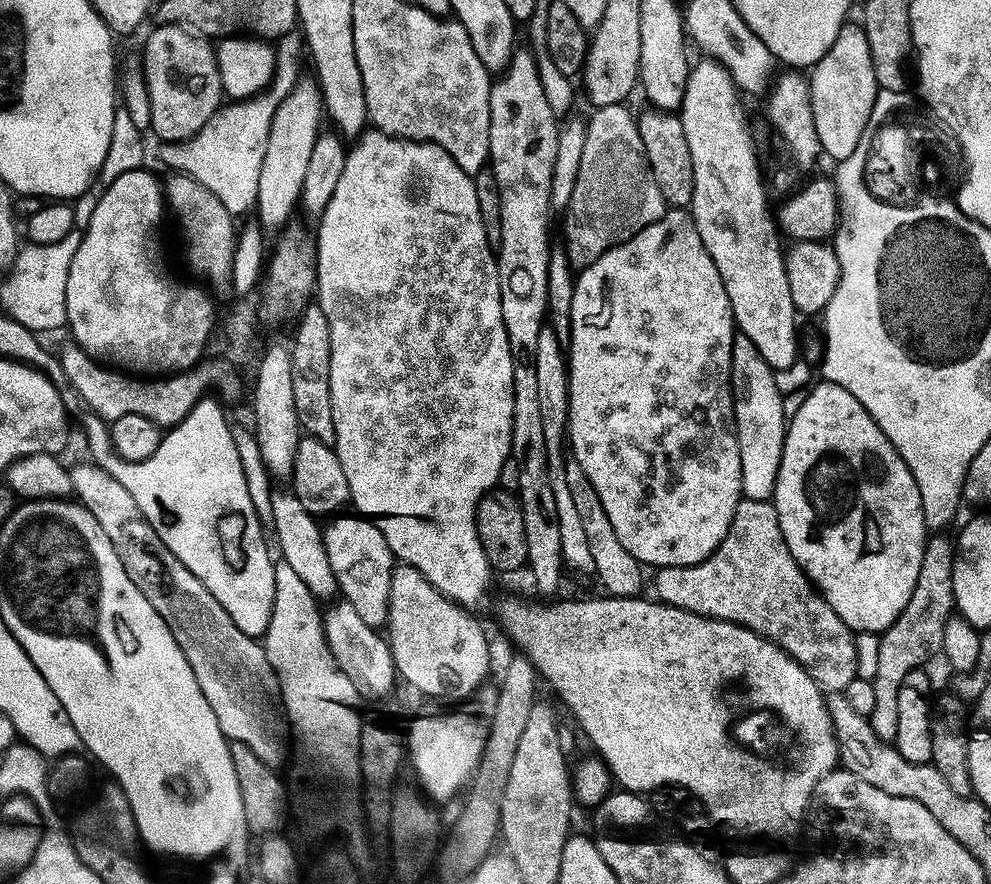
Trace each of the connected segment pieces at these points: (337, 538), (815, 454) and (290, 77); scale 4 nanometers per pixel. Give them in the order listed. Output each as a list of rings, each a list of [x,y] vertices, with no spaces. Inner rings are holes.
[[[359,514],[344,515],[333,515],[327,521],[329,524],[323,525],[326,558],[330,558],[330,570],[334,570],[339,595],[350,606],[354,606],[358,618],[362,618],[366,626],[380,630],[388,623],[394,557],[382,530],[378,530],[378,526],[374,526],[371,520]]]
[[[827,382],[816,386],[809,391],[798,414],[786,424],[774,495],[782,538],[786,538],[794,562],[811,580],[812,587],[853,633],[883,634],[902,614],[910,594],[914,594],[914,582],[918,582],[924,546],[930,535],[930,529],[924,525],[918,482],[914,482],[914,474],[910,474],[890,438],[882,434],[878,422],[870,418],[850,390]]]
[[[293,30],[280,37],[276,48],[276,66],[270,81],[269,90],[261,90],[245,99],[225,103],[216,113],[188,140],[168,142],[163,145],[164,160],[176,174],[192,176],[233,218],[240,218],[256,200],[259,171],[262,167],[264,143],[270,134],[271,120],[281,99],[291,93],[298,81],[298,56],[305,51],[306,45],[299,31]]]

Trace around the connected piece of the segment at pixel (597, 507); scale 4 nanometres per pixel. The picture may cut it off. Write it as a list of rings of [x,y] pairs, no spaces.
[[[567,457],[564,461],[566,482],[569,484],[569,493],[573,497],[573,503],[577,513],[581,517],[581,525],[585,531],[586,543],[589,545],[590,558],[594,561],[594,574],[598,578],[602,589],[607,595],[616,597],[637,597],[642,588],[643,567],[637,562],[614,533],[614,526],[598,499],[598,492],[594,490],[590,480],[586,478],[582,466],[578,465],[575,457]]]

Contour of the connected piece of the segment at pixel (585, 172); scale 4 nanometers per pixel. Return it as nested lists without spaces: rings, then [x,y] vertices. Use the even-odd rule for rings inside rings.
[[[615,104],[614,106],[602,106],[595,109],[591,113],[592,117],[586,120],[586,147],[582,150],[582,162],[578,166],[578,178],[574,182],[574,194],[570,194],[570,202],[568,203],[564,216],[564,236],[568,241],[563,241],[563,247],[568,252],[569,260],[573,269],[579,270],[587,268],[589,264],[596,261],[599,256],[606,250],[617,248],[619,244],[625,244],[631,236],[636,236],[646,226],[650,226],[655,220],[661,220],[666,211],[666,205],[662,198],[662,190],[658,190],[658,182],[654,182],[654,174],[650,170],[650,166],[646,162],[646,154],[642,150],[642,134],[638,134],[638,126],[636,125],[636,116],[634,112],[628,109],[624,104]]]

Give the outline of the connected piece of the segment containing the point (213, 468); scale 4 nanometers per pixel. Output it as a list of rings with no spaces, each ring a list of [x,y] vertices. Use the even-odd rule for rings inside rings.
[[[219,399],[199,400],[182,418],[182,422],[172,425],[160,437],[160,445],[154,454],[144,461],[123,460],[115,452],[111,442],[109,425],[101,416],[85,415],[84,440],[88,443],[91,463],[98,465],[106,474],[113,476],[138,502],[138,510],[154,526],[158,538],[166,542],[166,550],[218,598],[218,606],[230,614],[234,626],[253,638],[263,637],[270,626],[274,610],[274,570],[276,564],[268,553],[268,544],[264,541],[264,528],[260,525],[260,516],[256,513],[256,504],[252,501],[252,492],[248,489],[248,476],[244,473],[244,460],[240,457],[240,448],[228,429],[228,420],[220,409]]]

